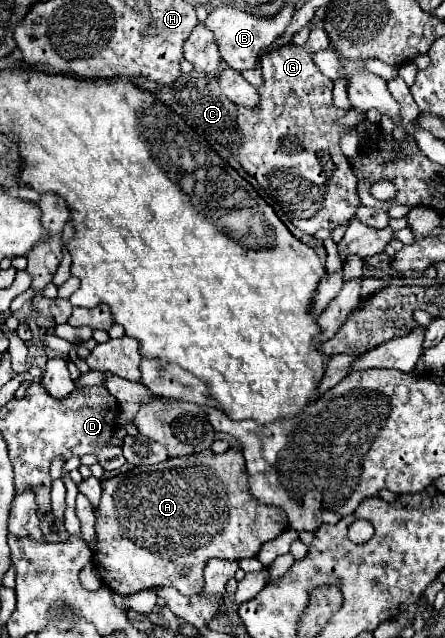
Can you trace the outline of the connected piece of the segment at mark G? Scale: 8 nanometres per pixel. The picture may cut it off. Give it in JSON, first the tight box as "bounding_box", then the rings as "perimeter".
{"bounding_box":[237,29,359,235],"perimeter":[[[313,29],[305,45],[283,45],[281,49],[263,55],[260,60],[263,85],[259,87],[259,105],[237,107],[237,127],[241,131],[239,165],[257,179],[265,193],[269,193],[269,197],[283,209],[287,219],[309,235],[319,229],[335,229],[337,225],[347,223],[359,205],[357,177],[341,151],[341,137],[351,133],[353,127],[337,125],[337,119],[345,117],[349,111],[339,109],[333,103],[333,81],[329,81],[313,61],[313,55],[323,49],[329,49],[329,37],[323,29]]]}

